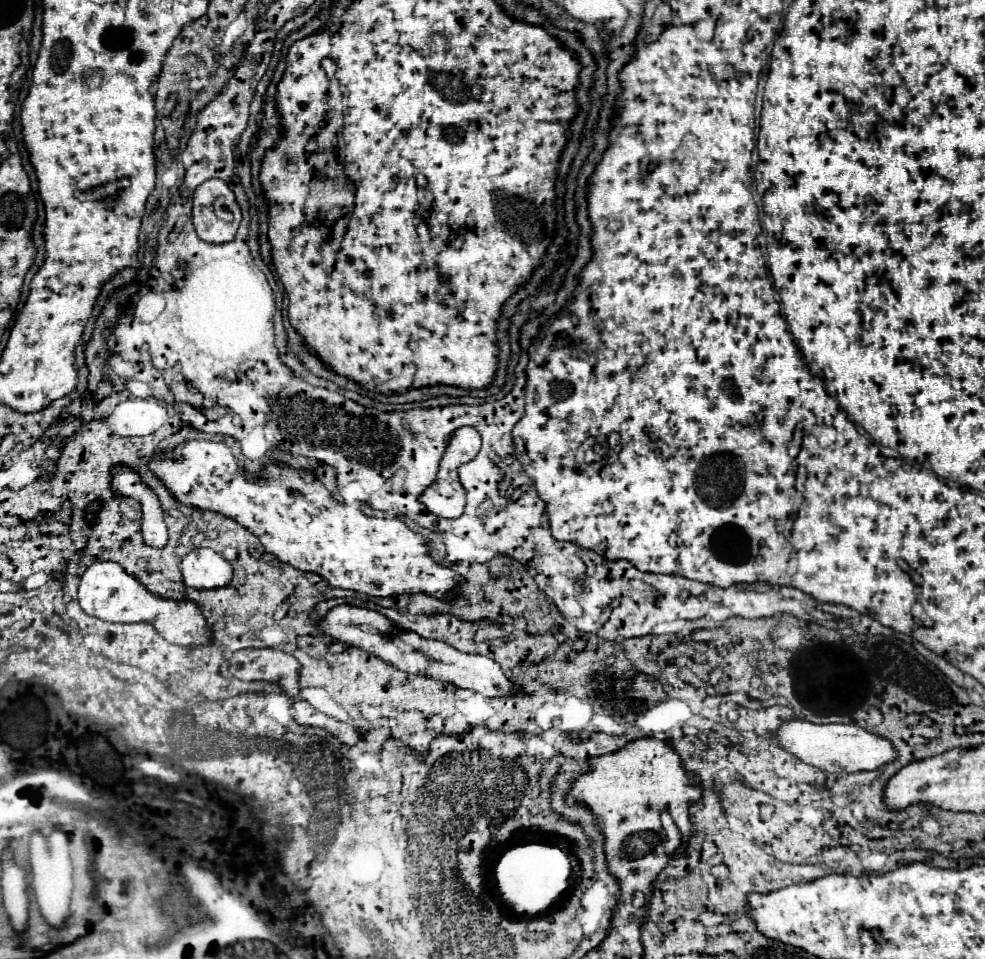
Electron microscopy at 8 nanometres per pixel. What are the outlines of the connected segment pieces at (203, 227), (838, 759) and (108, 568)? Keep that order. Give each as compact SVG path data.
M212 178L196 188L192 220L204 242L222 244L234 240L242 212L234 192L224 180Z
M792 720L778 728L776 740L802 762L812 764L824 772L880 770L898 758L898 752L888 738L872 734L856 724L812 724L804 720Z
M94 562L86 568L78 588L78 602L86 614L106 622L150 622L156 626L162 638L178 646L200 646L210 642L212 638L206 620L196 604L152 596L134 576L128 576L124 568L112 562Z

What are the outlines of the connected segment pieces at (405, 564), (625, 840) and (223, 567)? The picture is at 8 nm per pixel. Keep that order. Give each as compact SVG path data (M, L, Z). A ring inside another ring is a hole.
M186 440L172 448L170 456L172 460L150 462L148 468L178 502L232 518L250 530L268 554L274 554L280 562L286 562L296 570L318 574L334 588L354 590L376 598L396 598L400 594L428 594L438 600L456 598L462 576L448 566L440 566L430 556L430 540L426 536L412 532L398 518L372 518L362 514L356 506L338 504L312 470L270 462L248 480L244 466L234 458L230 446L214 440Z
M642 738L626 744L622 750L598 758L588 760L588 770L582 772L578 778L572 780L570 792L566 794L568 804L584 804L596 818L596 824L602 828L604 834L604 854L608 872L618 880L620 886L620 902L634 910L632 906L632 894L634 892L650 892L652 880L656 880L656 874L664 868L668 862L668 854L664 852L664 830L660 826L660 812L670 806L670 814L674 816L674 822L678 830L682 832L684 842L688 842L692 834L692 824L688 818L688 804L696 802L700 798L700 788L690 784L690 774L682 770L678 754L672 750L672 746L666 740L656 738Z
M194 548L180 564L184 584L198 590L224 588L232 580L232 566L218 552L210 548Z

